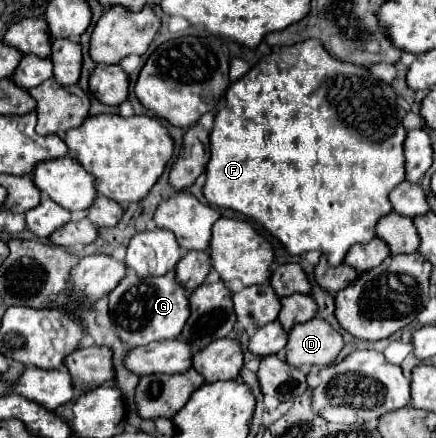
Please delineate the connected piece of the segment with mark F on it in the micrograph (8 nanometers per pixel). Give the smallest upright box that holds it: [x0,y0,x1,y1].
[204,41,406,265]

